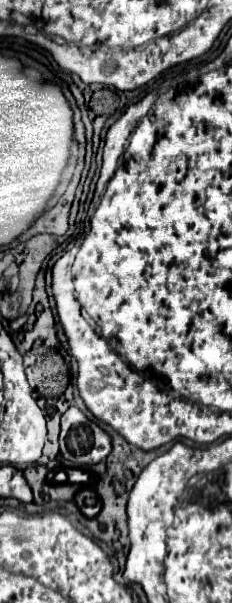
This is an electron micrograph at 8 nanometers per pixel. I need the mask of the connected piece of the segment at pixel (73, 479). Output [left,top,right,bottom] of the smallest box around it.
[66,468,90,485]

